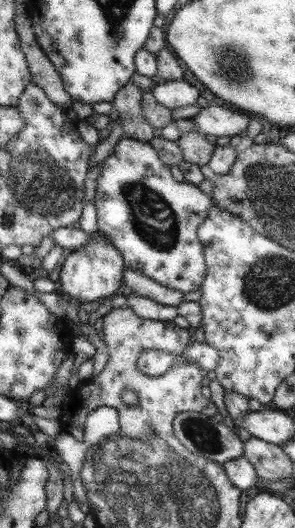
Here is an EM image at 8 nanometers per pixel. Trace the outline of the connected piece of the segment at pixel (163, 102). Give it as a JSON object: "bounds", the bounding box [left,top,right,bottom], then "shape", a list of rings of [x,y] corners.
{"bounds":[151,79,200,110],"shape":[[[183,79],[157,84],[151,93],[159,105],[169,110],[195,105],[200,97],[199,91]]]}

